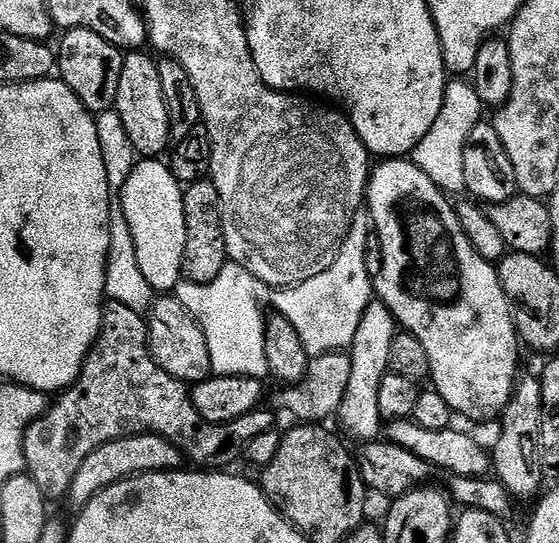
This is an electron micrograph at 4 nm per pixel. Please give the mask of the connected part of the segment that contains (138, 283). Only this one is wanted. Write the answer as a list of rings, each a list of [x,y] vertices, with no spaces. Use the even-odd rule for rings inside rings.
[[[117,110],[103,111],[96,116],[99,133],[99,149],[103,153],[103,169],[107,169],[107,185],[109,186],[109,232],[111,245],[105,270],[105,294],[112,302],[127,305],[127,309],[135,309],[142,313],[152,307],[155,292],[147,285],[147,277],[143,277],[143,269],[139,269],[139,257],[135,257],[135,237],[131,237],[131,229],[127,225],[127,217],[123,215],[120,193],[123,185],[127,185],[127,177],[131,177],[131,169],[135,162],[135,152],[131,145],[131,137],[127,137],[127,129],[123,129],[123,121]]]

